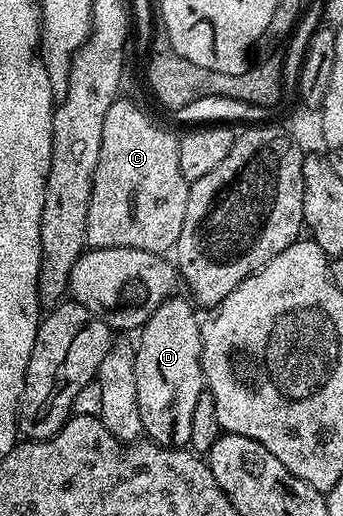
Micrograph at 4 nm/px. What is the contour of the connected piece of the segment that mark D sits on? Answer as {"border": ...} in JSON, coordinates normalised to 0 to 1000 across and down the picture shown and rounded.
{"border":[[[496,574],[408,634],[411,665],[394,671],[394,754],[405,758],[405,806],[417,806],[417,835],[431,855],[464,864],[539,868],[551,864],[557,812],[569,783],[601,754],[598,725],[586,717],[586,634],[577,603],[548,576]]]}

